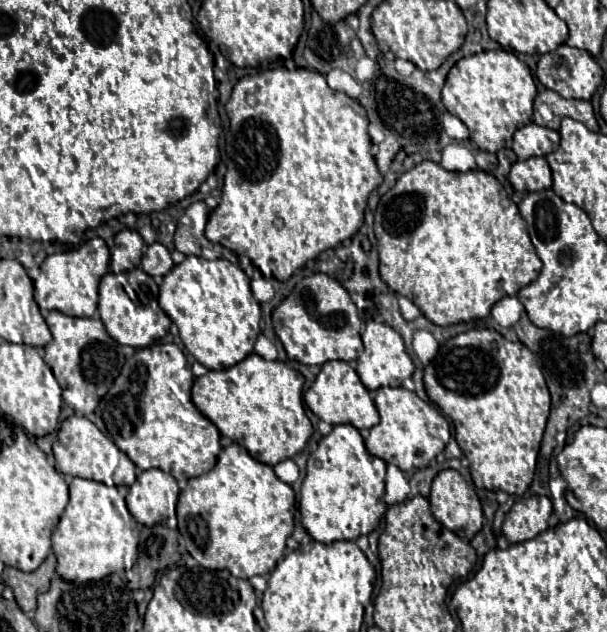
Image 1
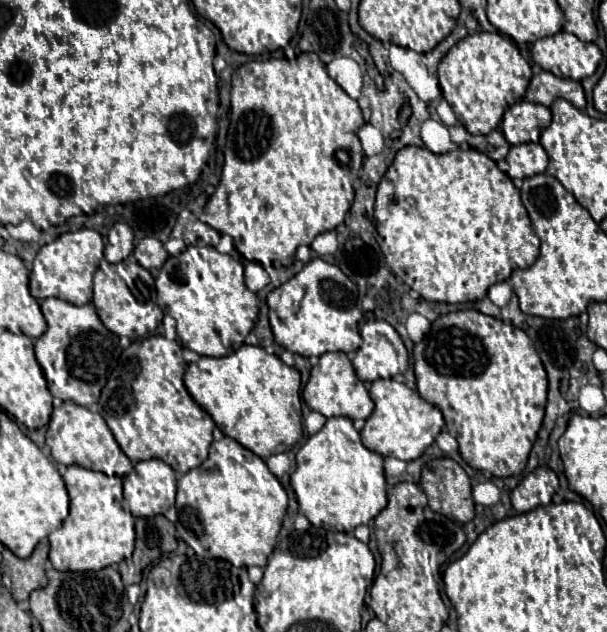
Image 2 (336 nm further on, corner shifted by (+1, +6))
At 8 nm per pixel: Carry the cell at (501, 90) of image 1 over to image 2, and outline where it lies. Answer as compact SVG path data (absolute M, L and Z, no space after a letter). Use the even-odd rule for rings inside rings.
M478 32L462 38L438 64L438 82L444 100L470 134L490 134L502 122L504 112L520 102L530 84L532 70L516 44L498 32Z

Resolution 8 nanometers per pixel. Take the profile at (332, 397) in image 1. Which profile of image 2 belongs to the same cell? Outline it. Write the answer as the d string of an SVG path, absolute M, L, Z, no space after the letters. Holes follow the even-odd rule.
M326 352L320 356L320 362L312 368L310 380L302 390L302 398L310 406L310 410L316 410L326 418L348 416L350 420L358 420L358 418L366 420L374 410L374 402L364 382L356 376L352 362L344 352Z

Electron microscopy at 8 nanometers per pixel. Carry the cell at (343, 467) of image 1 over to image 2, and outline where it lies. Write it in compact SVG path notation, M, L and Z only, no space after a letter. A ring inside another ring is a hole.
M328 418L324 428L310 436L306 444L296 454L296 470L290 476L292 488L298 498L300 512L316 526L336 532L354 532L356 526L368 524L386 506L386 478L384 478L384 458L368 448L364 448L358 430L350 418Z

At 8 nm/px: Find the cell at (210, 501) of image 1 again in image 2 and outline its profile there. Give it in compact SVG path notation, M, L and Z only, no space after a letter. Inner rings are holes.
M224 436L212 442L206 462L186 474L176 472L176 510L178 520L176 535L189 545L199 557L228 560L232 566L260 566L264 568L268 556L274 550L276 536L282 528L282 520L288 508L288 496L278 478L268 470L266 462L254 452L240 446L234 438Z

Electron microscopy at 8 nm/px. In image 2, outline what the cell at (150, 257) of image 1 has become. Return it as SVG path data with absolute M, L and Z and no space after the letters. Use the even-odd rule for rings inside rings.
M142 238L134 248L134 258L144 268L160 268L168 258L168 252L164 250L164 244L158 238Z

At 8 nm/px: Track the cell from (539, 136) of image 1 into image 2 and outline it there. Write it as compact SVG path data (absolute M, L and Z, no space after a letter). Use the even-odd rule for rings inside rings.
M520 100L512 108L506 110L502 118L502 132L510 144L538 142L540 134L552 122L552 114L548 108L540 104L532 104L528 100Z

